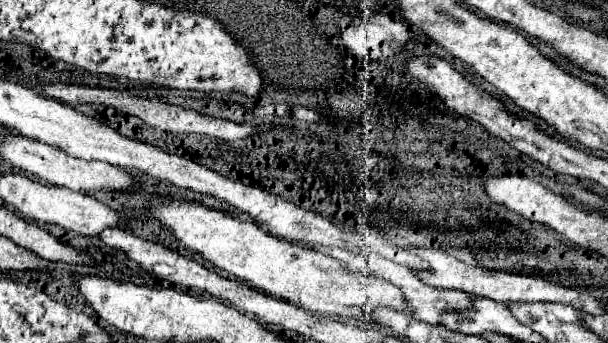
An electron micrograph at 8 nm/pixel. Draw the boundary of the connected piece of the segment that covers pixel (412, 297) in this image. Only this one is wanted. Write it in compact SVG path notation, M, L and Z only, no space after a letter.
M318 248L320 252L328 254L328 256L334 256L336 260L340 260L348 270L352 268L352 272L364 272L364 274L376 274L376 276L382 276L384 280L392 282L394 286L398 286L404 296L406 296L406 302L414 308L414 318L416 320L422 320L422 322L428 322L432 326L442 326L442 314L444 312L450 312L450 310L470 310L472 308L472 300L468 294L460 292L460 290L438 290L434 286L428 286L424 284L422 280L418 280L416 274L412 274L408 268L404 266L398 266L378 254L354 254L354 252L348 252L348 250L342 250L342 248Z

